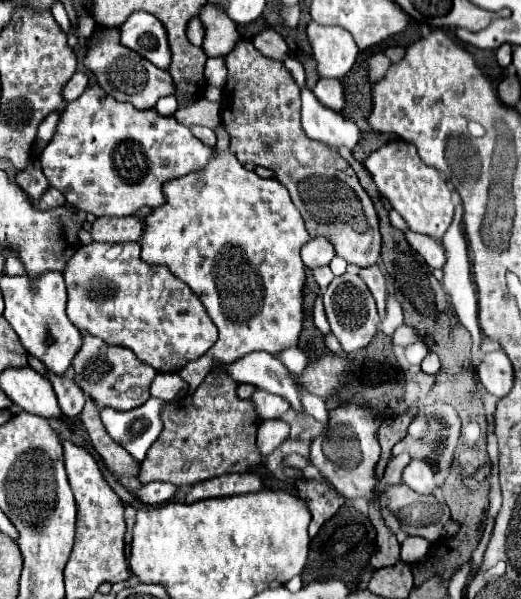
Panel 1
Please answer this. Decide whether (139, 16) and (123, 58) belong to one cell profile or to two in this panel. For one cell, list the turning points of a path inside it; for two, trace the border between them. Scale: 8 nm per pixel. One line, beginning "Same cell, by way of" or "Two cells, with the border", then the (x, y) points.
Two cells, with the border (119, 28), (120, 43), (124, 47), (136, 51), (136, 53), (148, 59), (156, 67), (168, 70)

